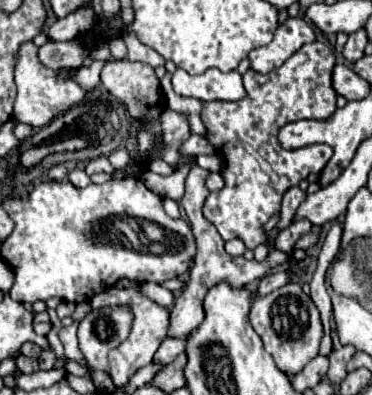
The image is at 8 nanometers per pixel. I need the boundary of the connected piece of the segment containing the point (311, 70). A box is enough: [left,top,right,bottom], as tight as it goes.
[202,42,336,250]

